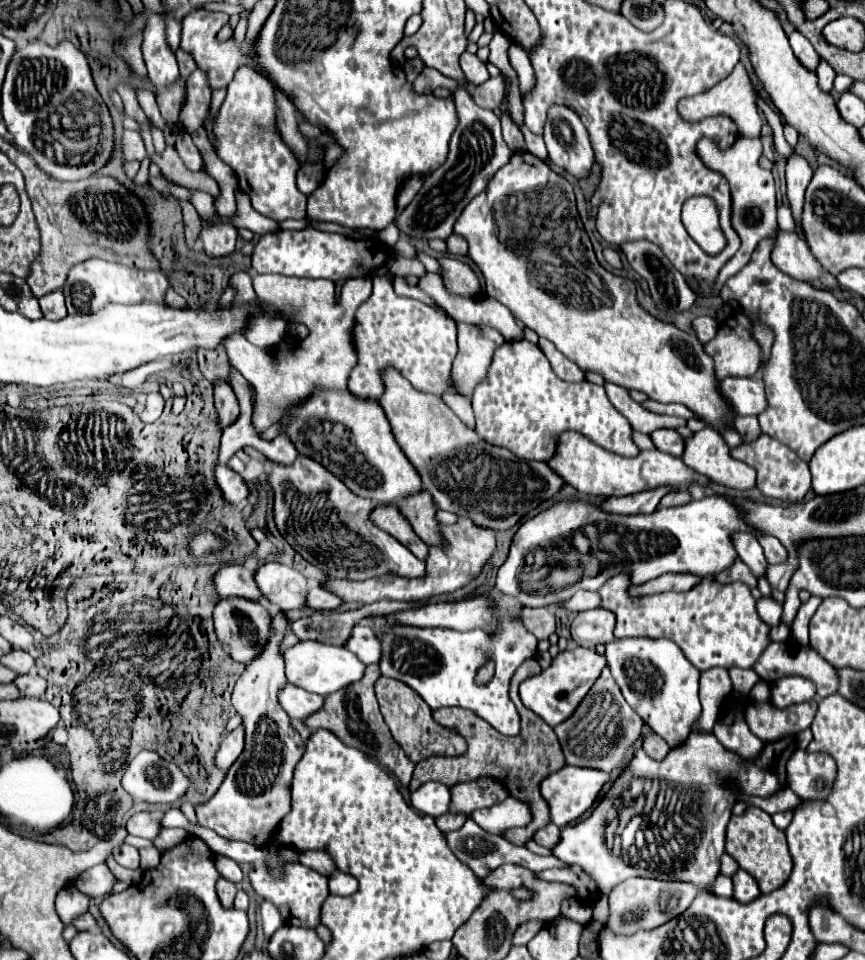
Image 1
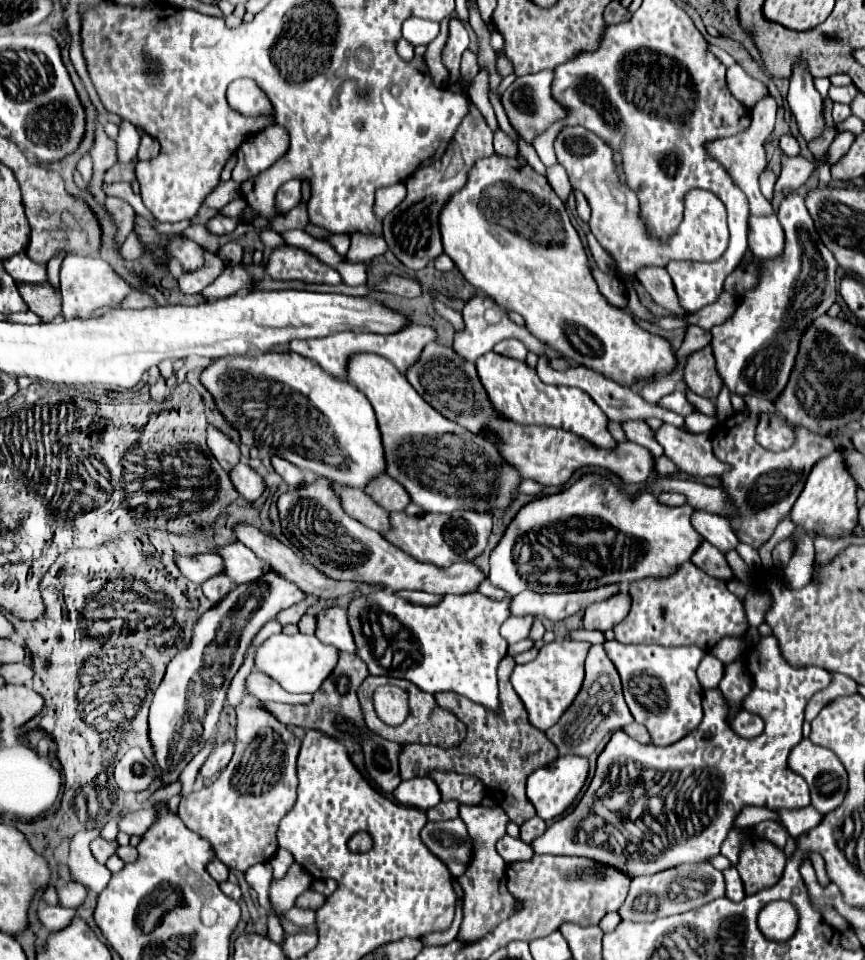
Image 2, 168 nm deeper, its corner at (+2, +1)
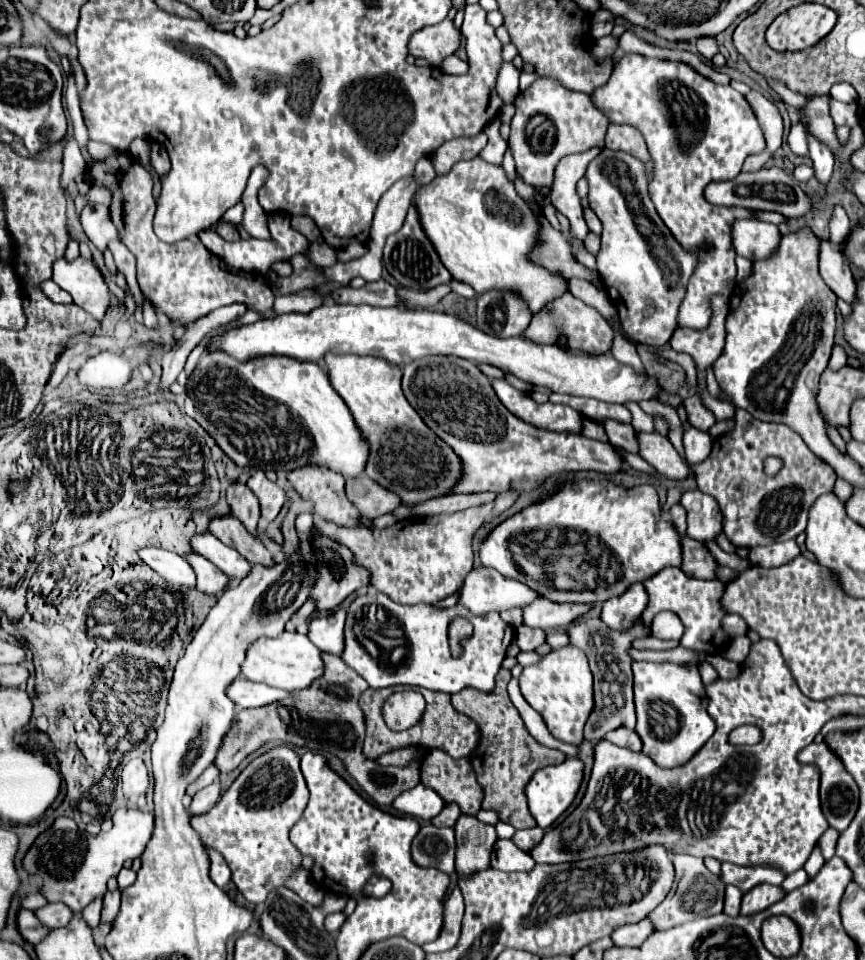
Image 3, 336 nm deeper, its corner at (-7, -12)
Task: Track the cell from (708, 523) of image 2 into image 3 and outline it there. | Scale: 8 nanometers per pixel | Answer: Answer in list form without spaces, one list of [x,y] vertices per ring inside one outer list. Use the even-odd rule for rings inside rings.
[[[685,490],[679,502],[687,512],[687,536],[703,542],[715,540],[717,532],[721,532],[721,510],[713,496],[701,490]]]

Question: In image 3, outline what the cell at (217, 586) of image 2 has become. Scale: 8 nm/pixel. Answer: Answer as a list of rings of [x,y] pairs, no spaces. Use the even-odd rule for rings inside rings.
[[[185,554],[183,556],[189,566],[195,570],[195,576],[197,576],[197,590],[201,592],[211,592],[211,594],[223,594],[227,584],[229,584],[229,578],[215,566],[211,566],[211,562],[207,562],[205,558],[199,558],[199,554]]]

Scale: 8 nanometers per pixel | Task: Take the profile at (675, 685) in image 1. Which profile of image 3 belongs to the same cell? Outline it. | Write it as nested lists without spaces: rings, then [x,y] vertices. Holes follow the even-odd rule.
[[[635,662],[635,732],[647,754],[661,768],[675,768],[689,762],[699,748],[713,736],[715,722],[707,714],[707,694],[699,676],[699,662]]]

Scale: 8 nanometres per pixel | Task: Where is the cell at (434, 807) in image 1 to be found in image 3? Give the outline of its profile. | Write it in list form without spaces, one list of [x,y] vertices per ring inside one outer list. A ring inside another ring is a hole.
[[[417,784],[415,788],[399,794],[393,802],[393,808],[397,812],[409,814],[409,816],[421,818],[421,820],[435,818],[443,810],[443,806],[445,806],[443,798],[435,790],[431,790],[423,784]]]

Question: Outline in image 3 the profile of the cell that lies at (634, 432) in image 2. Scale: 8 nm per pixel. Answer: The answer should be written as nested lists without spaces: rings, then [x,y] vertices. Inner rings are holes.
[[[603,420],[601,426],[607,432],[607,438],[613,446],[619,446],[627,452],[635,452],[635,430],[631,424],[623,424],[617,420]]]

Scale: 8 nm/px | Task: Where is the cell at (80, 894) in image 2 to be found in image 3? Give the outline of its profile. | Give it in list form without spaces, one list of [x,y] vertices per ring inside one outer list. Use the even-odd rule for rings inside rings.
[[[61,902],[57,904],[45,904],[43,908],[35,910],[35,916],[39,918],[39,922],[47,928],[61,928],[67,926],[67,922],[73,918],[71,910],[67,910],[67,906],[63,906]]]

